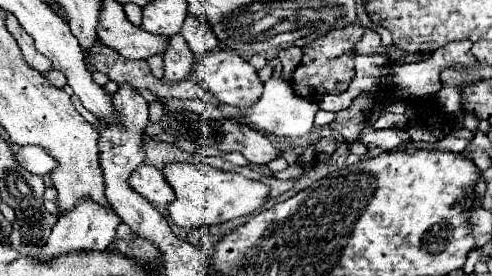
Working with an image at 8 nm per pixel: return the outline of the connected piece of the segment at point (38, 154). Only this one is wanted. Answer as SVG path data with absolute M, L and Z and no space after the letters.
M19 147L17 149L17 161L35 175L51 175L53 169L57 169L57 161L49 157L41 147Z

